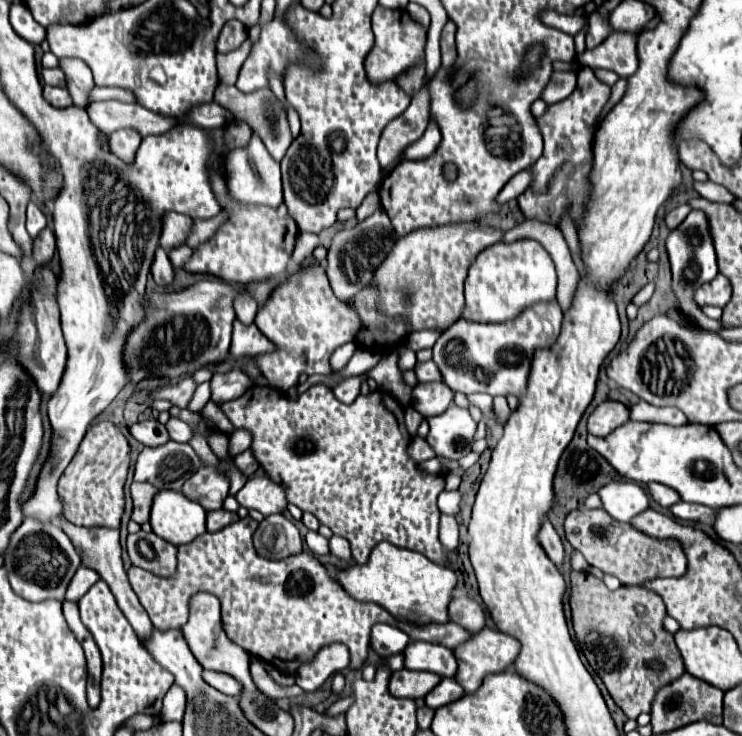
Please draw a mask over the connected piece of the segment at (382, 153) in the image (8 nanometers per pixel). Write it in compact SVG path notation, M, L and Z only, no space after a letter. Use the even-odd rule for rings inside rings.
M426 85L411 98L410 105L392 123L384 127L384 133L378 143L378 161L382 167L388 167L400 153L400 147L414 143L422 137L428 125L428 89Z

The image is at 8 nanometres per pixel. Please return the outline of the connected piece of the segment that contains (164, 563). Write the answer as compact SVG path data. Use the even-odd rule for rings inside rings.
M138 531L136 535L128 535L128 555L132 559L132 565L142 567L152 571L154 575L160 577L170 577L176 573L176 547L164 539L160 539L154 533L146 533L146 531Z

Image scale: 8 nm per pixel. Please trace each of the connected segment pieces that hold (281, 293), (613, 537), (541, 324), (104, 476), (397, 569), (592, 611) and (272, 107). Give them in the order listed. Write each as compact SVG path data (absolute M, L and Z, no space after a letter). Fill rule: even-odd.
M320 265L294 273L276 287L266 305L256 315L256 327L276 345L272 353L256 355L256 367L278 391L288 391L298 385L302 373L330 377L336 371L330 367L330 355L336 347L354 341L356 329L360 329L360 317L352 305L338 301L328 285L328 277Z
M576 509L566 517L564 523L566 539L570 545L584 555L584 559L602 569L608 575L620 579L622 585L638 585L652 577L682 577L686 573L686 553L674 539L658 539L640 533L630 523L612 521L604 509Z
M556 301L532 305L506 323L478 323L462 317L438 337L434 345L434 363L452 391L522 397L526 393L534 351L556 343L562 319L564 313Z
M112 421L92 425L82 439L74 459L58 481L58 493L64 505L64 517L80 527L120 529L126 497L124 483L130 469L130 445L126 435Z
M380 543L372 549L366 565L354 565L340 573L340 585L358 601L382 605L396 621L408 621L412 625L448 623L448 605L452 591L458 583L456 573L446 565L436 565L424 555L408 549L400 549L392 543Z
M572 571L570 607L582 653L590 667L602 677L616 705L630 719L636 719L640 713L650 713L656 693L686 673L674 635L662 625L668 613L660 595L642 587L620 587L618 591L610 591L594 575ZM638 603L646 607L646 615L634 611L634 605Z
M218 85L216 93L214 93L214 101L216 101L218 105L222 105L224 109L228 109L236 119L246 121L246 123L252 127L252 131L262 139L262 143L266 145L268 153L270 153L276 161L282 161L284 153L288 151L288 145L292 143L292 135L290 135L290 127L288 127L288 121L286 121L286 113L284 113L284 109L282 109L282 103L274 97L272 91L262 89L262 91L254 91L254 93L244 95L244 93L238 91L236 87Z

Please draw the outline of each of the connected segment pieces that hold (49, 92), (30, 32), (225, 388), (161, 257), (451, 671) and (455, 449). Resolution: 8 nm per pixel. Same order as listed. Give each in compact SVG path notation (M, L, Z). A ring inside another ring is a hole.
M44 85L44 99L54 107L70 107L72 105L72 97L70 97L68 89L62 89L62 87Z
M14 3L10 7L10 23L20 37L24 37L34 45L42 43L42 39L46 37L46 29L34 21L30 9L24 3Z
M234 367L230 373L222 375L216 373L211 379L211 393L214 401L225 402L242 397L244 391L248 391L254 383L250 381L250 377L242 375L242 369Z
M160 247L160 251L156 251L154 263L152 263L152 275L160 287L172 285L172 281L174 281L174 267L168 259L168 253L162 247Z
M412 641L404 649L404 667L414 671L432 671L440 677L454 677L458 671L458 661L454 651L444 645Z
M450 405L442 415L430 417L428 423L430 433L426 441L438 457L458 461L472 451L476 421L472 419L468 409Z

